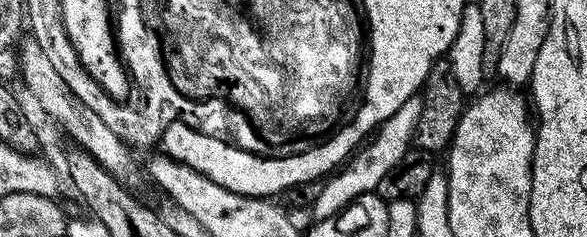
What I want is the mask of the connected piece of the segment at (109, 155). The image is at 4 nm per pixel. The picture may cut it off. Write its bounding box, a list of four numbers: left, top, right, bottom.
[19,37,138,185]

